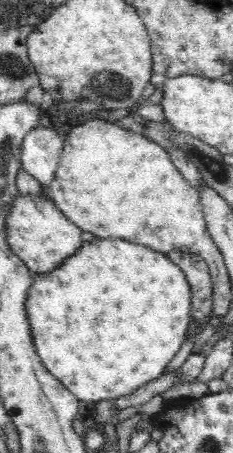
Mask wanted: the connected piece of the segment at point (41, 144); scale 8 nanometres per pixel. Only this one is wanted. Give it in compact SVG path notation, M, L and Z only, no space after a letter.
M37 123L22 140L21 166L44 188L49 188L51 179L56 173L63 142L63 136L41 123Z

